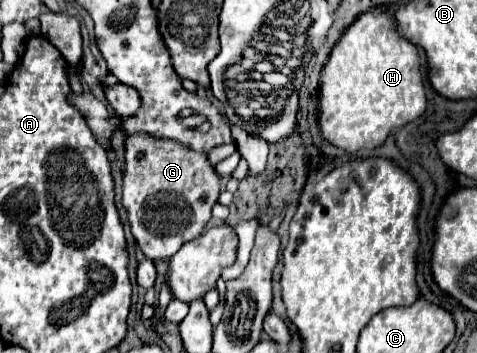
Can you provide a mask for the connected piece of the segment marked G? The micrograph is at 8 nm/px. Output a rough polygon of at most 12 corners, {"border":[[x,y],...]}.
{"border":[[124,142],[122,204],[150,260],[210,220],[220,178],[206,154]]}

